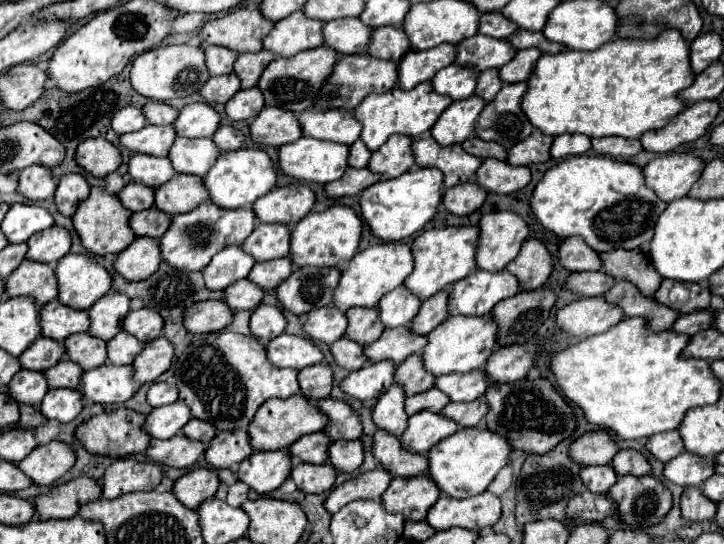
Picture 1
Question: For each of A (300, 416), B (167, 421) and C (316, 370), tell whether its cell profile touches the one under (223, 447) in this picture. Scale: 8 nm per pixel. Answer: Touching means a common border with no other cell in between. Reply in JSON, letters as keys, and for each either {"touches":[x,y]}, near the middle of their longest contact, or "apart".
{"A":{"touches":[250,439]},"B":"apart","C":"apart"}

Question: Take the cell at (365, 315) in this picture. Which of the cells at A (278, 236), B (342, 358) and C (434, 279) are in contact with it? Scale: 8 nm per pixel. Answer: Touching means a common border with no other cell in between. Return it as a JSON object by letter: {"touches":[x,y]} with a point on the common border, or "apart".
{"A":"apart","B":{"touches":[354,340]},"C":"apart"}

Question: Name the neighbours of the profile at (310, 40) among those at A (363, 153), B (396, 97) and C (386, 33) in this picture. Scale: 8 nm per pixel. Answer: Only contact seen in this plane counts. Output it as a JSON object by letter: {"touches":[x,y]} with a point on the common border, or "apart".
{"A":"apart","B":"apart","C":"apart"}

